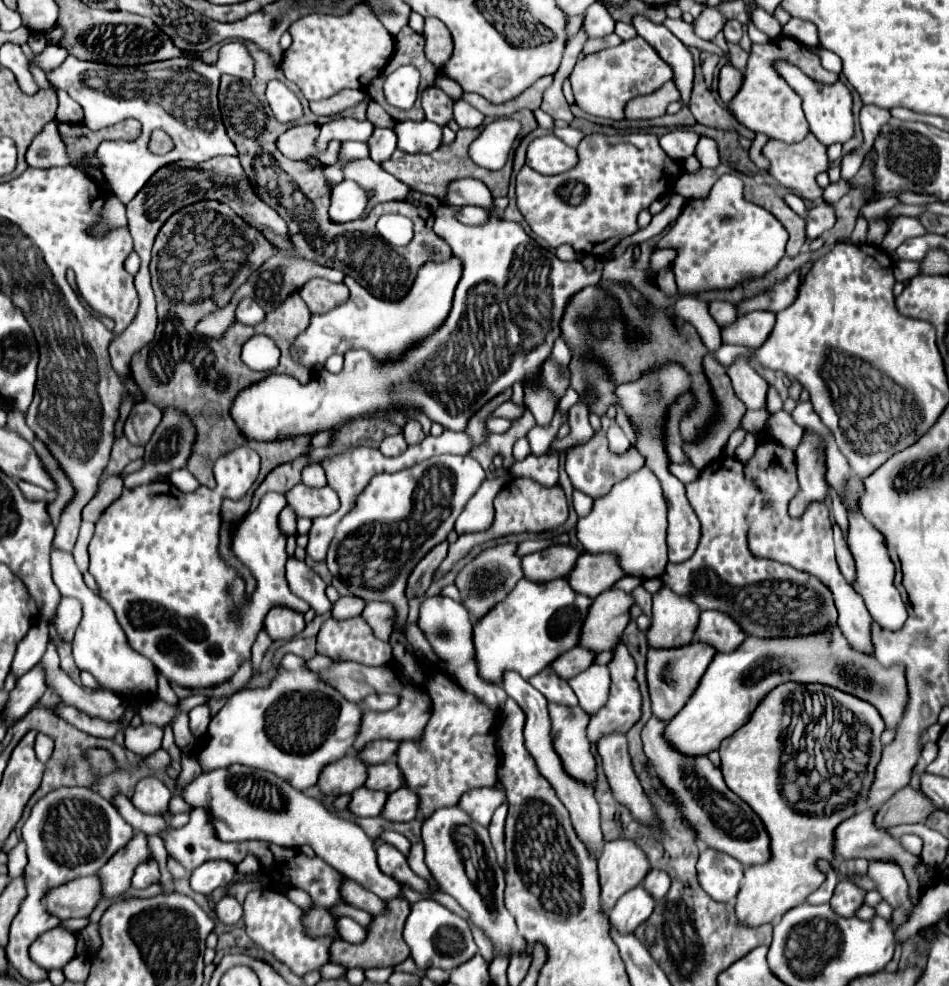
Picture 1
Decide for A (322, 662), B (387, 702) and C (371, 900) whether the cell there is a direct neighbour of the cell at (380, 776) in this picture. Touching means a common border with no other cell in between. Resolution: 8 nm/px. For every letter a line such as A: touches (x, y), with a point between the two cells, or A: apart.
A: apart
B: apart
C: apart

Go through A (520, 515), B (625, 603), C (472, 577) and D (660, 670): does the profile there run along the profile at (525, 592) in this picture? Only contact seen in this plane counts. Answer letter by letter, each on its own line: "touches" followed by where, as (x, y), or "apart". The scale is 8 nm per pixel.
A: apart
B: touches (585, 622)
C: touches (499, 601)
D: apart

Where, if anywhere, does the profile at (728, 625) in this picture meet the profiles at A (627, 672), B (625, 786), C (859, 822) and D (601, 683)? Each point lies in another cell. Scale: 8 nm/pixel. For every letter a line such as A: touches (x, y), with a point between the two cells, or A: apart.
A: apart
B: apart
C: apart
D: apart

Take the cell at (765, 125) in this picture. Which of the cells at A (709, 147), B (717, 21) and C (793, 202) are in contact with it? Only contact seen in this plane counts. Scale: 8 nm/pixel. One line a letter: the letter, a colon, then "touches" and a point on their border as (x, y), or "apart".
A: apart
B: apart
C: apart

